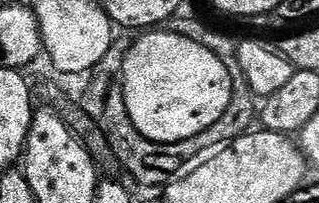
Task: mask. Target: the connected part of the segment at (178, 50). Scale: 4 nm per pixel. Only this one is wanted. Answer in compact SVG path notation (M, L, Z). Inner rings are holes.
M158 29L151 35L154 35L151 39L142 39L131 46L126 55L124 75L132 82L138 83L139 89L142 90L134 101L132 99L127 102L128 117L140 134L156 143L184 141L186 137L203 133L220 121L220 117L223 117L232 99L232 80L223 62L208 49L199 47L196 41L189 40L188 37L180 36L169 29Z

